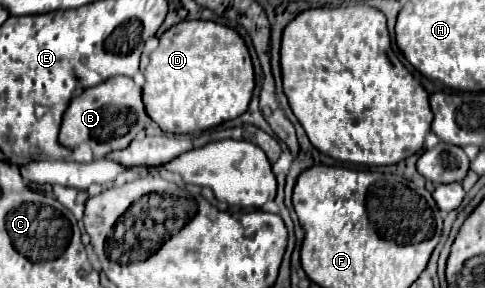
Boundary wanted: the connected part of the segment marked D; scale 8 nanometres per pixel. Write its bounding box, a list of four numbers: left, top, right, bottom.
[143,20,255,134]

